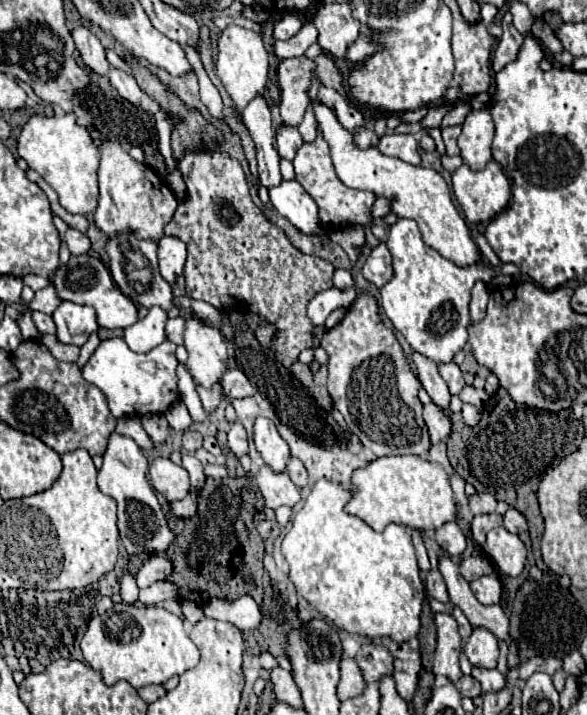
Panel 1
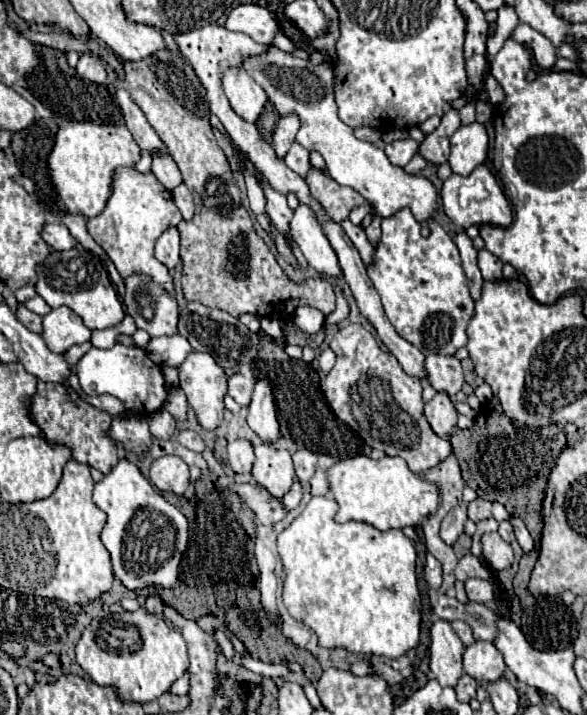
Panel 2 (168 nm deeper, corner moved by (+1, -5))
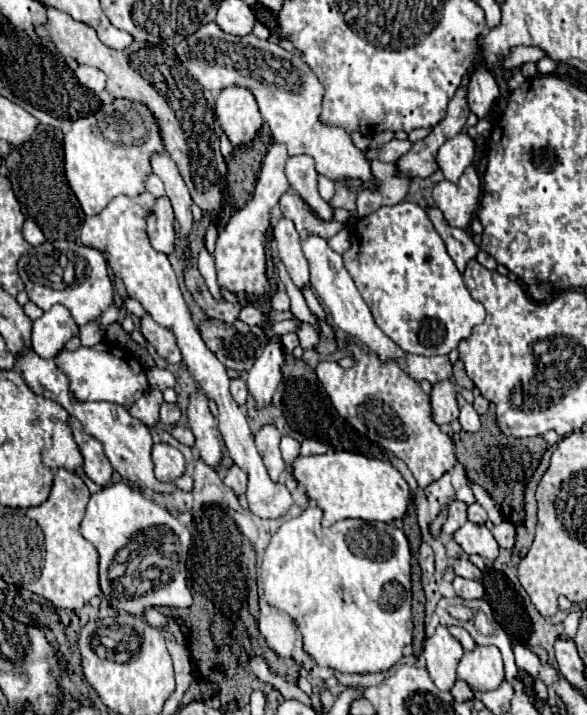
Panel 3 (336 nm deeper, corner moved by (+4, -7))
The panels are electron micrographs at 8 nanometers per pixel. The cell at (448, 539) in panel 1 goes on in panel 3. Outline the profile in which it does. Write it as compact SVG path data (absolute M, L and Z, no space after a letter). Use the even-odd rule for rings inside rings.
M452 501L450 507L448 507L448 517L446 517L446 523L442 527L442 533L446 535L452 535L452 531L458 531L468 519L466 519L466 503L462 501Z

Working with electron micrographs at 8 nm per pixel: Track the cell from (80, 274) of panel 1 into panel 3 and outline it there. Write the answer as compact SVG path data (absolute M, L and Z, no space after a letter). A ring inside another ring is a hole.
M70 241L42 243L18 261L18 273L26 283L30 301L42 311L48 311L54 303L64 305L80 327L96 321L114 303L114 289L106 269L108 265L100 251Z

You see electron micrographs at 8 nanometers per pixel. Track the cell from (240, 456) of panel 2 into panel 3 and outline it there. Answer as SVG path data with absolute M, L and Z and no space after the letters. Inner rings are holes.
M232 465L224 477L224 483L228 487L232 487L236 493L244 493L246 491L246 483L248 483L248 475L244 475L244 471L236 465Z

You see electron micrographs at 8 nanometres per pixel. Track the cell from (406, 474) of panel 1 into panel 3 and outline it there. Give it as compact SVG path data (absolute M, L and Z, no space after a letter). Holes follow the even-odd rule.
M326 453L326 455L312 455L312 457L298 457L294 461L294 477L300 481L300 485L306 489L308 497L318 503L318 507L324 511L322 525L330 527L332 523L340 519L362 519L362 521L384 521L392 523L394 519L402 519L408 503L410 503L410 487L404 481L402 473L394 469L388 461L380 459L368 459L358 453Z

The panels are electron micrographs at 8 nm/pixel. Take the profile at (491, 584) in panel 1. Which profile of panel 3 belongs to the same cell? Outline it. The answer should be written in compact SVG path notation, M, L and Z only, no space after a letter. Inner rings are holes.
M456 577L454 579L454 591L462 599L482 599L484 597L484 587L478 581Z

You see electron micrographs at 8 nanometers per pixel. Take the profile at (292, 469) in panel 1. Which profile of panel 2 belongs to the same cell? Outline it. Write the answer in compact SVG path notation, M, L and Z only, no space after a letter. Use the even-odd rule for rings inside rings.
M299 449L299 451L293 455L293 463L295 463L295 473L297 473L297 477L299 477L303 483L307 483L307 481L313 477L315 469L317 469L317 455L311 453L309 449Z

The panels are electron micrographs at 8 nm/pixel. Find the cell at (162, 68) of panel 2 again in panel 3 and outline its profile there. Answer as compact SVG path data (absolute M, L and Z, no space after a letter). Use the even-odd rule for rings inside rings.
M46 7L46 23L36 27L36 35L44 41L52 43L56 53L78 61L80 65L94 65L108 75L106 91L112 99L130 99L138 101L152 111L158 127L164 149L176 161L180 175L190 189L192 201L204 211L200 221L192 223L192 235L188 235L188 259L192 259L192 267L188 267L188 275L184 275L184 285L194 303L212 319L220 319L226 323L234 323L240 311L248 305L248 299L242 295L238 301L220 301L214 299L206 287L204 277L198 271L198 255L204 249L204 237L210 227L210 213L220 211L224 205L222 185L226 185L226 163L220 153L220 123L214 115L214 97L210 91L204 91L188 71L180 59L176 59L176 51L166 43L138 43L134 41L128 49L116 51L106 47L92 27L86 23L74 21L68 13L56 11L54 7Z

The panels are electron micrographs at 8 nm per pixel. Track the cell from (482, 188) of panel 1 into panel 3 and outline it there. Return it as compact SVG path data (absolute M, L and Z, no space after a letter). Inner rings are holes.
M470 165L458 183L440 181L434 187L432 197L452 227L466 229L480 205L480 177L476 169Z

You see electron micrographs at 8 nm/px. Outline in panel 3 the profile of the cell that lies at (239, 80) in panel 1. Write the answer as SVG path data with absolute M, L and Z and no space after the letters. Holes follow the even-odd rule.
M236 85L220 91L216 99L216 115L232 145L252 141L262 127L262 115L256 107L256 99L246 87Z

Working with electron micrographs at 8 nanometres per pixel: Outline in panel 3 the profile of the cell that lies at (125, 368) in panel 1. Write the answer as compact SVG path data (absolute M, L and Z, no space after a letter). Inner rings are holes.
M108 341L94 347L80 347L74 353L62 351L56 357L56 363L70 379L70 389L78 401L112 401L128 407L148 389L148 379L142 365L136 359L126 357L122 349Z

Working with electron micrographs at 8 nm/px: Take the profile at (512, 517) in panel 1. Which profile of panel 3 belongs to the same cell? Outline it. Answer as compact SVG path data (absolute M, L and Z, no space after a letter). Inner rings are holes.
M508 521L500 523L498 527L492 529L492 535L500 547L506 547L506 549L514 547L514 525L512 523L508 523Z

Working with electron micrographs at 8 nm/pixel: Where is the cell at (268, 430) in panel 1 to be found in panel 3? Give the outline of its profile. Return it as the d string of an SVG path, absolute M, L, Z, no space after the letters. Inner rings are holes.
M270 341L264 353L256 359L254 367L248 371L248 391L254 399L256 409L266 409L272 403L278 383L282 381L282 367L284 353L278 341Z

